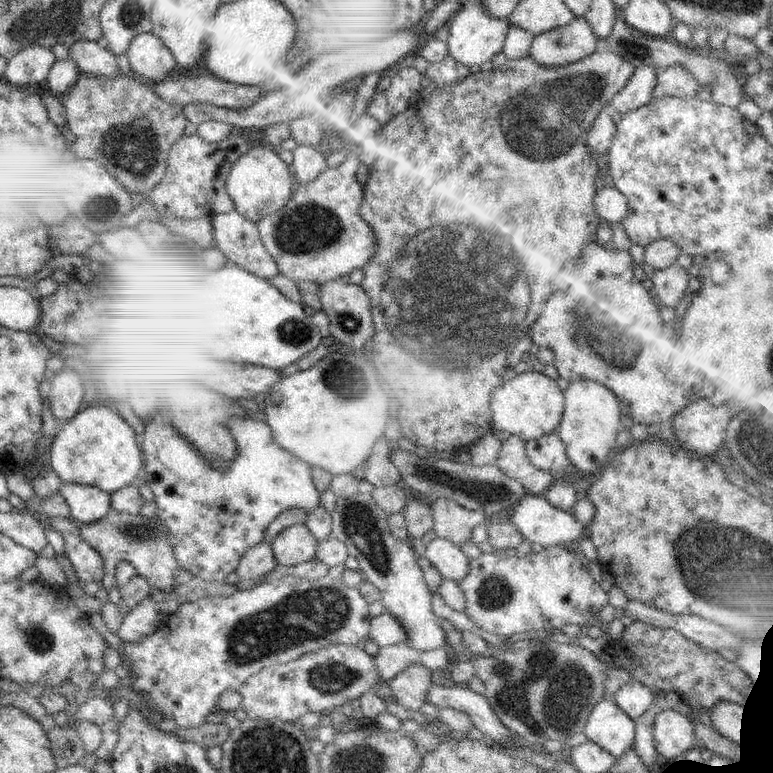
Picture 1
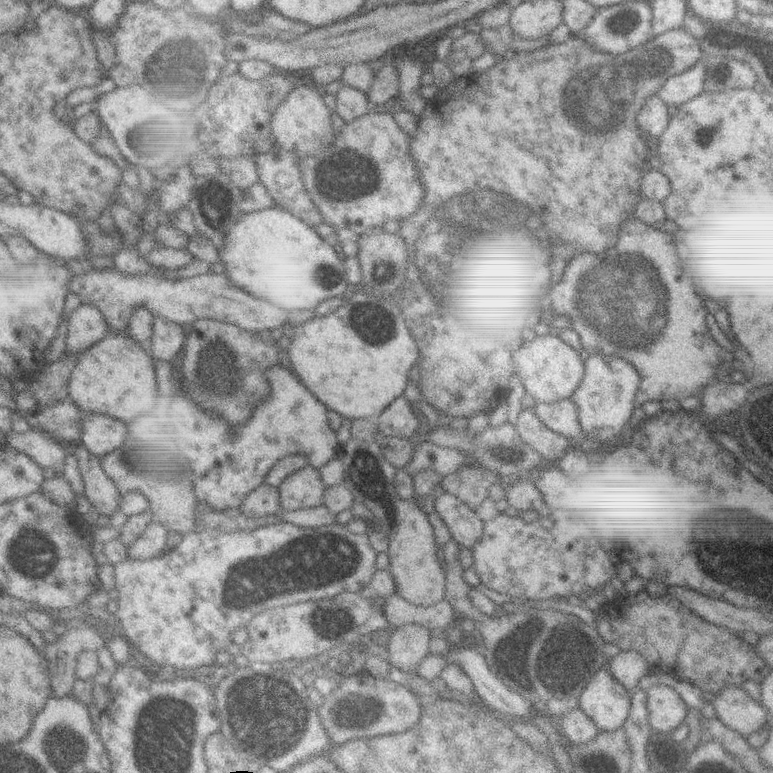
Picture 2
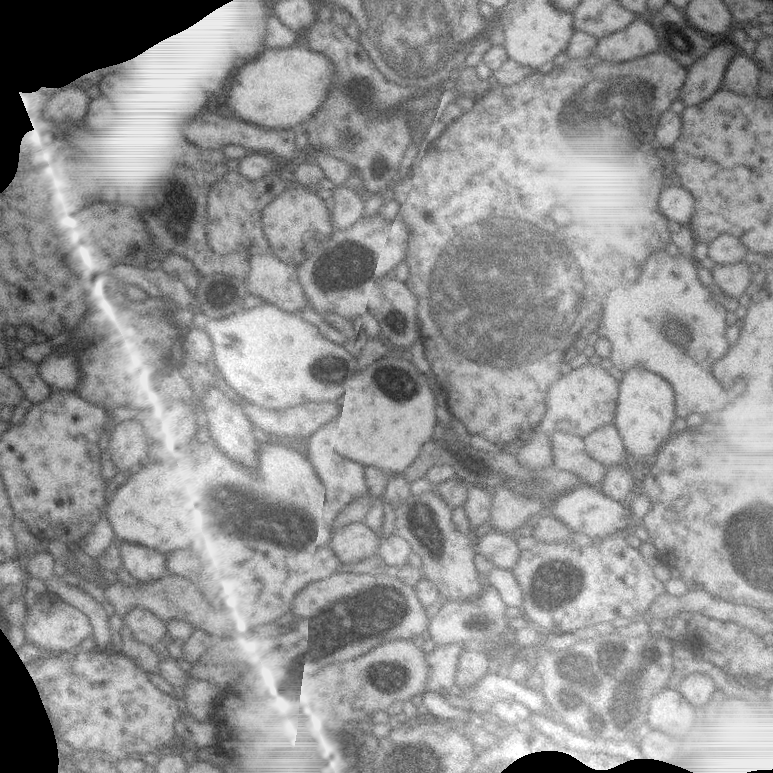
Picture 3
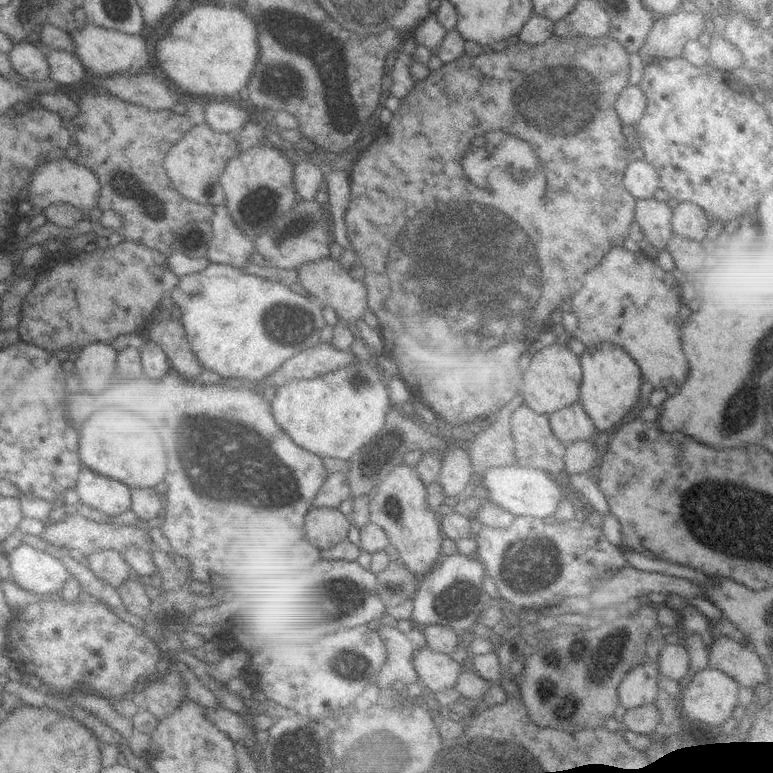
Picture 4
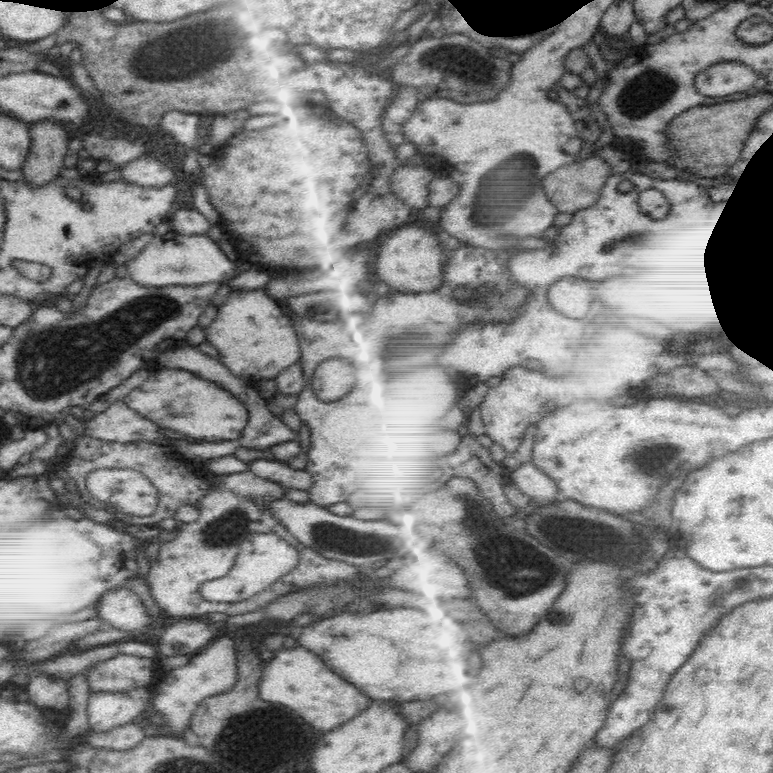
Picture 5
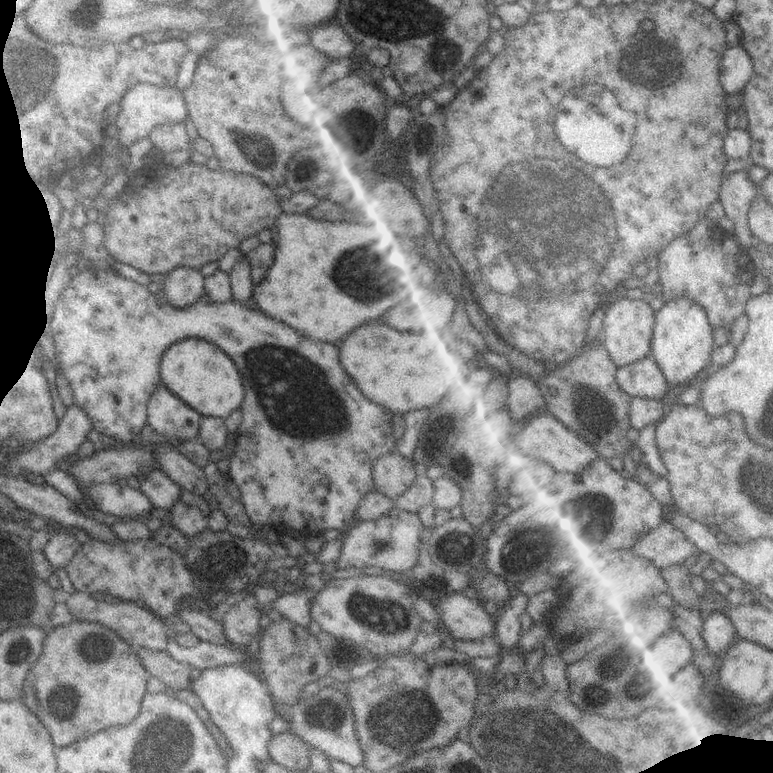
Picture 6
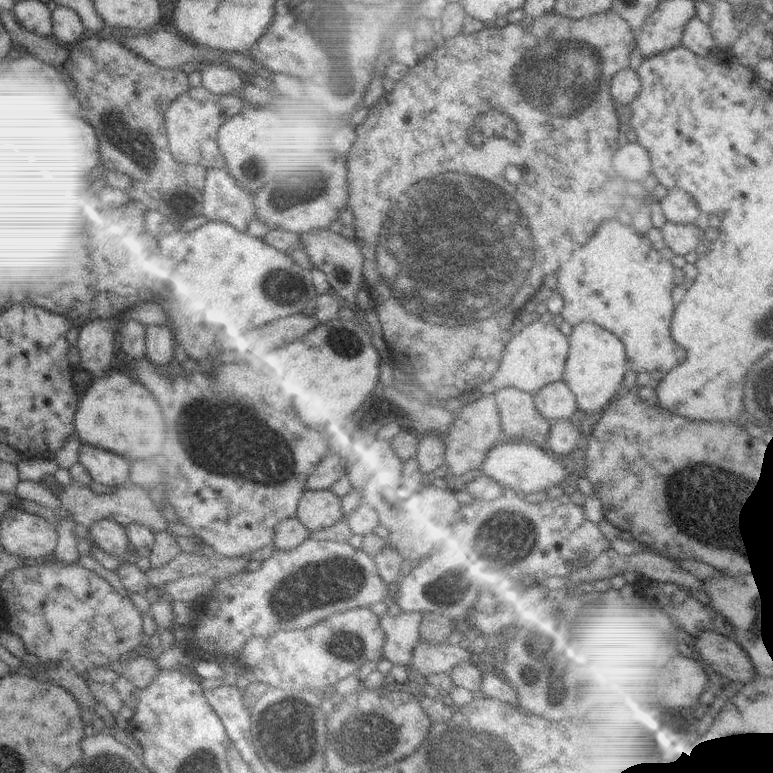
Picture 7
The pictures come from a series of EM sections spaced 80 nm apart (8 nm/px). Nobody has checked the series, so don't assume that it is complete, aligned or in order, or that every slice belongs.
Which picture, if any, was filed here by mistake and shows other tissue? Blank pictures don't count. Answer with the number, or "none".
5

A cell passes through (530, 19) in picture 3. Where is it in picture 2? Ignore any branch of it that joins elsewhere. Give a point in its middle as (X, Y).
(535, 18)

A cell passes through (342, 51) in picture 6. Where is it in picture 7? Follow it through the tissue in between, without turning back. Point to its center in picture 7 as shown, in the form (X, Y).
(218, 79)

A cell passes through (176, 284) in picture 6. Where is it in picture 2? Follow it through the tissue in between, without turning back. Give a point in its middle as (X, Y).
(87, 325)

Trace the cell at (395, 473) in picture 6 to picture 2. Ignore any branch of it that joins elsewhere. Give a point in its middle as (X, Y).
(303, 490)

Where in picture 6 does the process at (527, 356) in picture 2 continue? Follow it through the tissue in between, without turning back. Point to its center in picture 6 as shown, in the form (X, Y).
(629, 325)

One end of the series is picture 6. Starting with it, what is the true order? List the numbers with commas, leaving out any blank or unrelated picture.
6, 4, 7, 3, 1, 2

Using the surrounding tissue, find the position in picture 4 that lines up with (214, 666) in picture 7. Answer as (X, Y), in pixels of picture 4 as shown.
(224, 691)

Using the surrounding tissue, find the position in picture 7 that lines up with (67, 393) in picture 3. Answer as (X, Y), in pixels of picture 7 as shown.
(34, 300)

